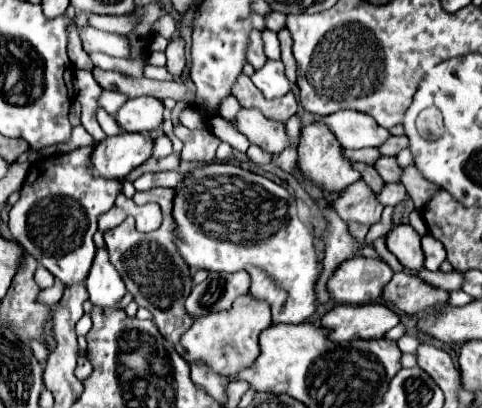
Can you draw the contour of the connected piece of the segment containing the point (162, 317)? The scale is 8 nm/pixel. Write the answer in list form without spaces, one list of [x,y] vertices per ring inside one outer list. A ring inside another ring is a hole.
[[[151,188],[147,192],[137,192],[133,196],[133,202],[139,206],[147,202],[155,202],[161,206],[163,224],[155,232],[149,232],[149,234],[139,232],[135,228],[133,216],[129,216],[125,218],[125,222],[115,226],[113,230],[107,230],[103,238],[109,252],[109,260],[121,274],[121,280],[125,282],[127,292],[133,294],[139,306],[147,308],[153,314],[153,322],[159,326],[163,338],[175,344],[179,342],[181,334],[193,324],[195,318],[191,318],[183,308],[183,302],[189,296],[193,284],[191,284],[191,274],[189,274],[191,270],[189,266],[185,266],[185,262],[181,260],[173,244],[173,218],[171,218],[173,194],[175,194],[173,188]]]

